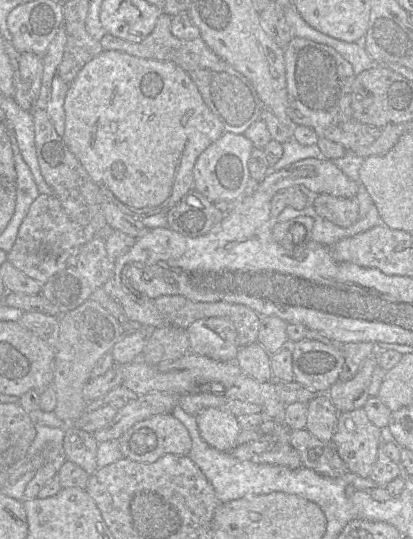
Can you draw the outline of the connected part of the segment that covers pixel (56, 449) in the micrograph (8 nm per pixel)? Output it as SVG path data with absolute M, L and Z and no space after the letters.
M36 423L36 436L31 443L27 456L42 454L46 462L60 464L64 458L63 442L66 429L48 427Z

